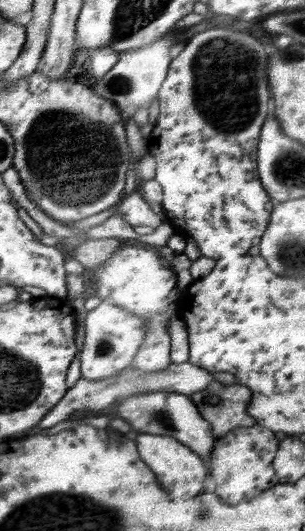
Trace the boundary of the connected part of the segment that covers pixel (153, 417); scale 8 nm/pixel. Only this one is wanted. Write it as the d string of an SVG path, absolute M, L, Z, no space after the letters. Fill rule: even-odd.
M174 391L133 394L123 398L123 401L119 401L117 416L130 423L133 435L138 433L165 435L177 439L197 453L209 470L210 452L215 446L215 439L211 435L211 423L199 415L197 407L188 395Z

